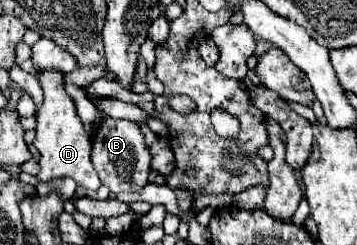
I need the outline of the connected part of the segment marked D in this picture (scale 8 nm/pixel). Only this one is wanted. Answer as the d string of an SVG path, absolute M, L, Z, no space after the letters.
M48 69L42 71L40 75L40 87L44 91L44 103L36 115L36 139L34 147L40 151L40 171L38 171L38 181L50 181L58 177L72 177L80 187L96 191L100 187L100 179L96 177L96 171L92 167L90 159L90 137L76 115L76 107L72 97L64 91L64 79L60 71Z

